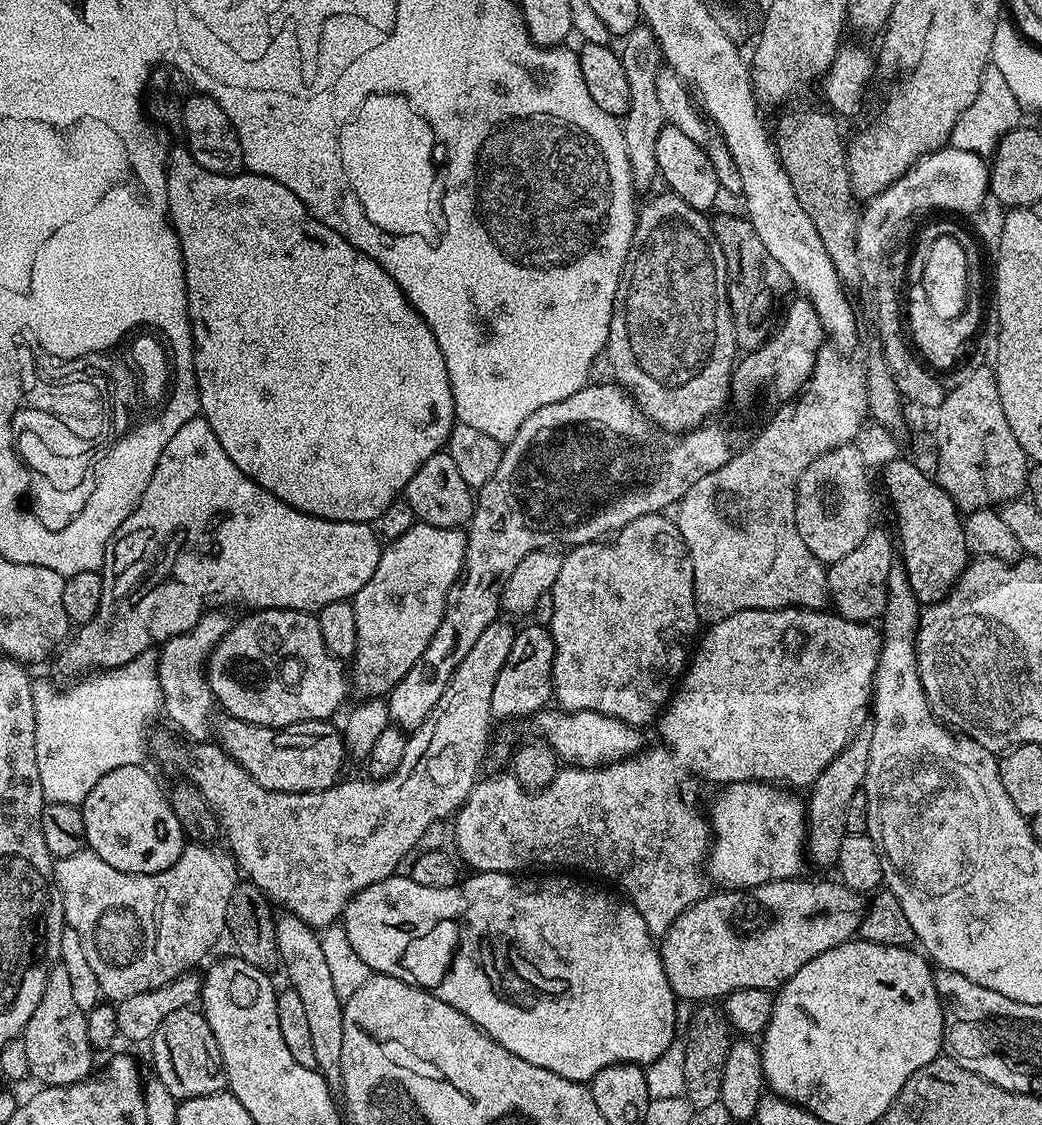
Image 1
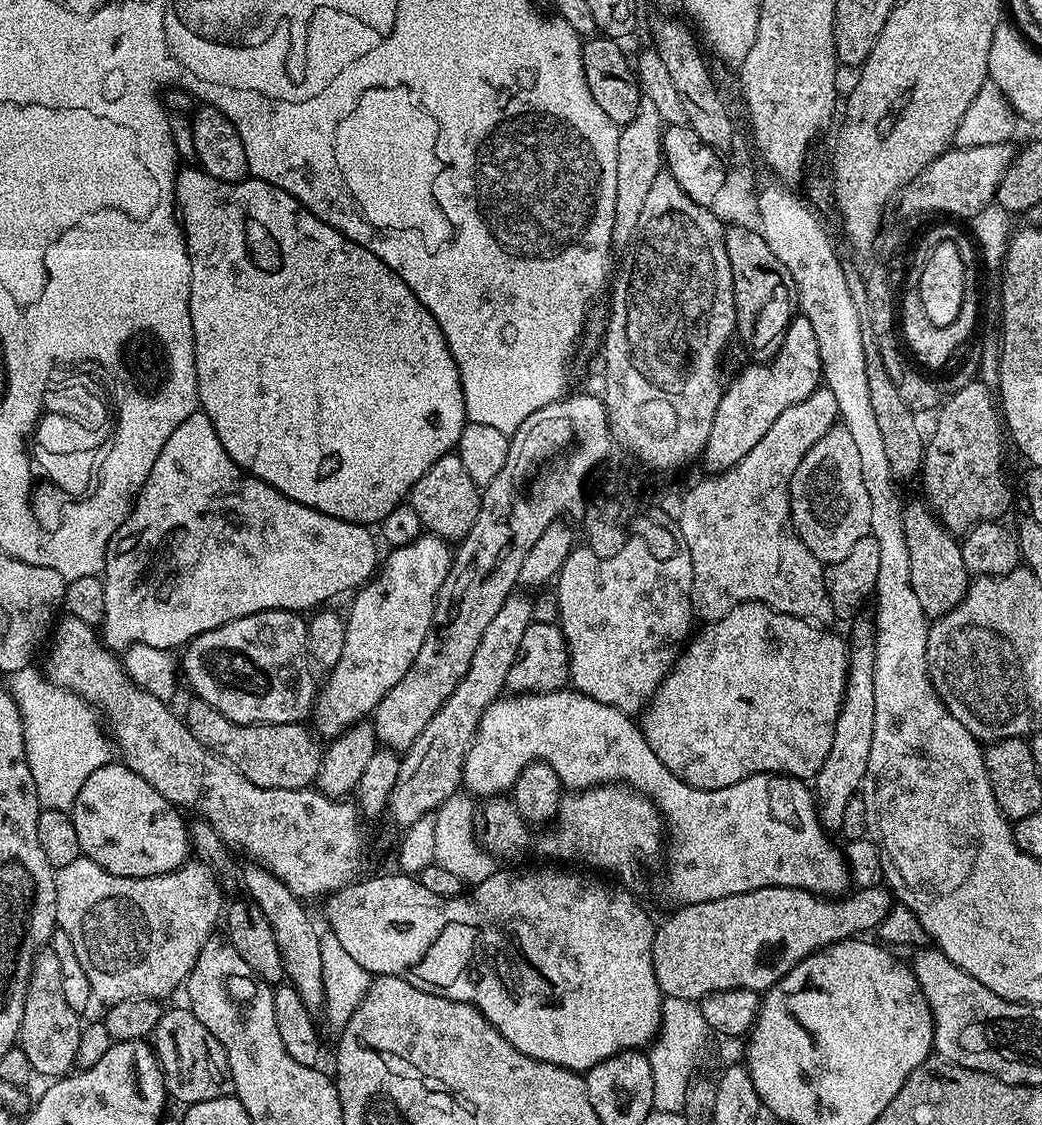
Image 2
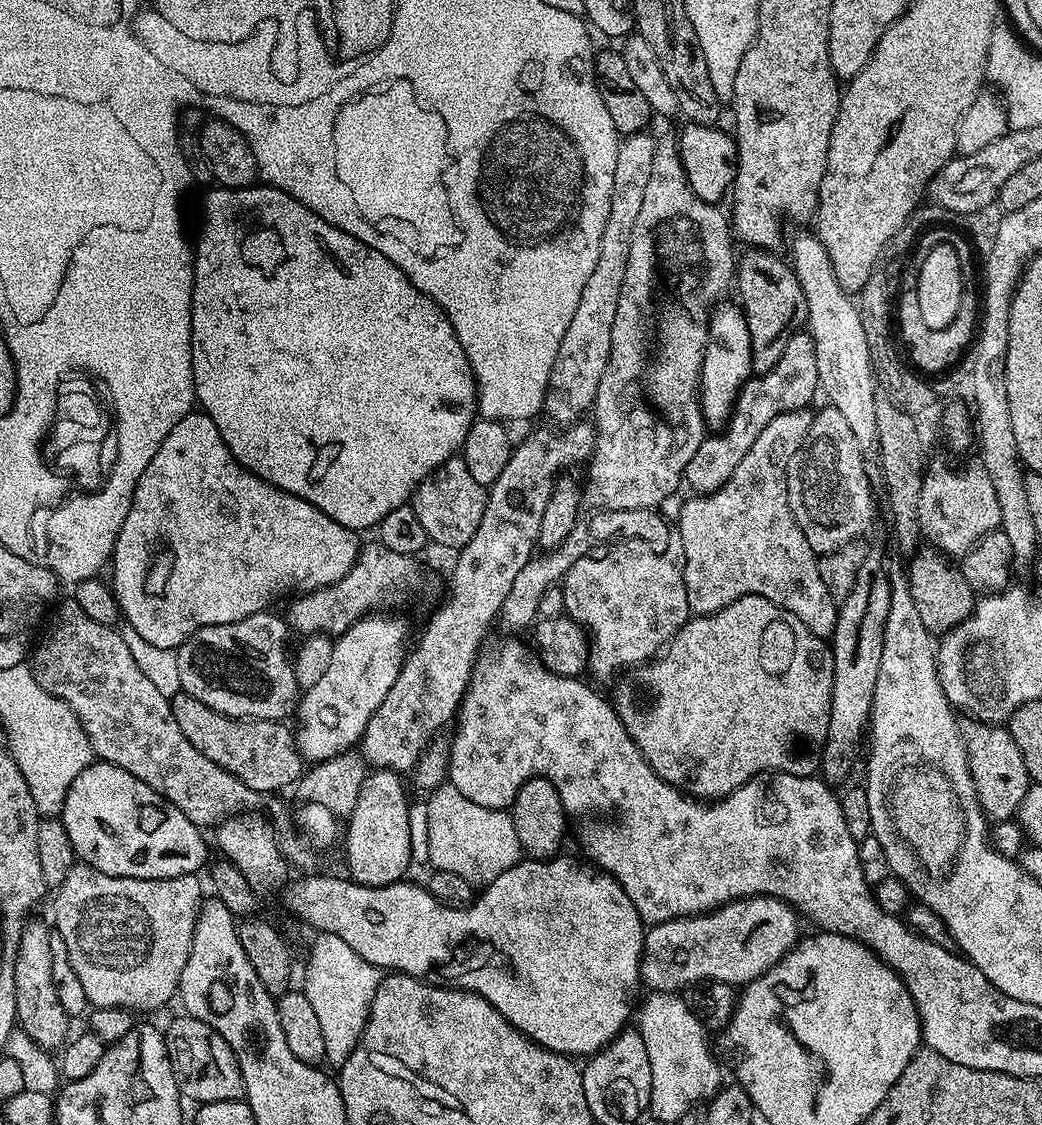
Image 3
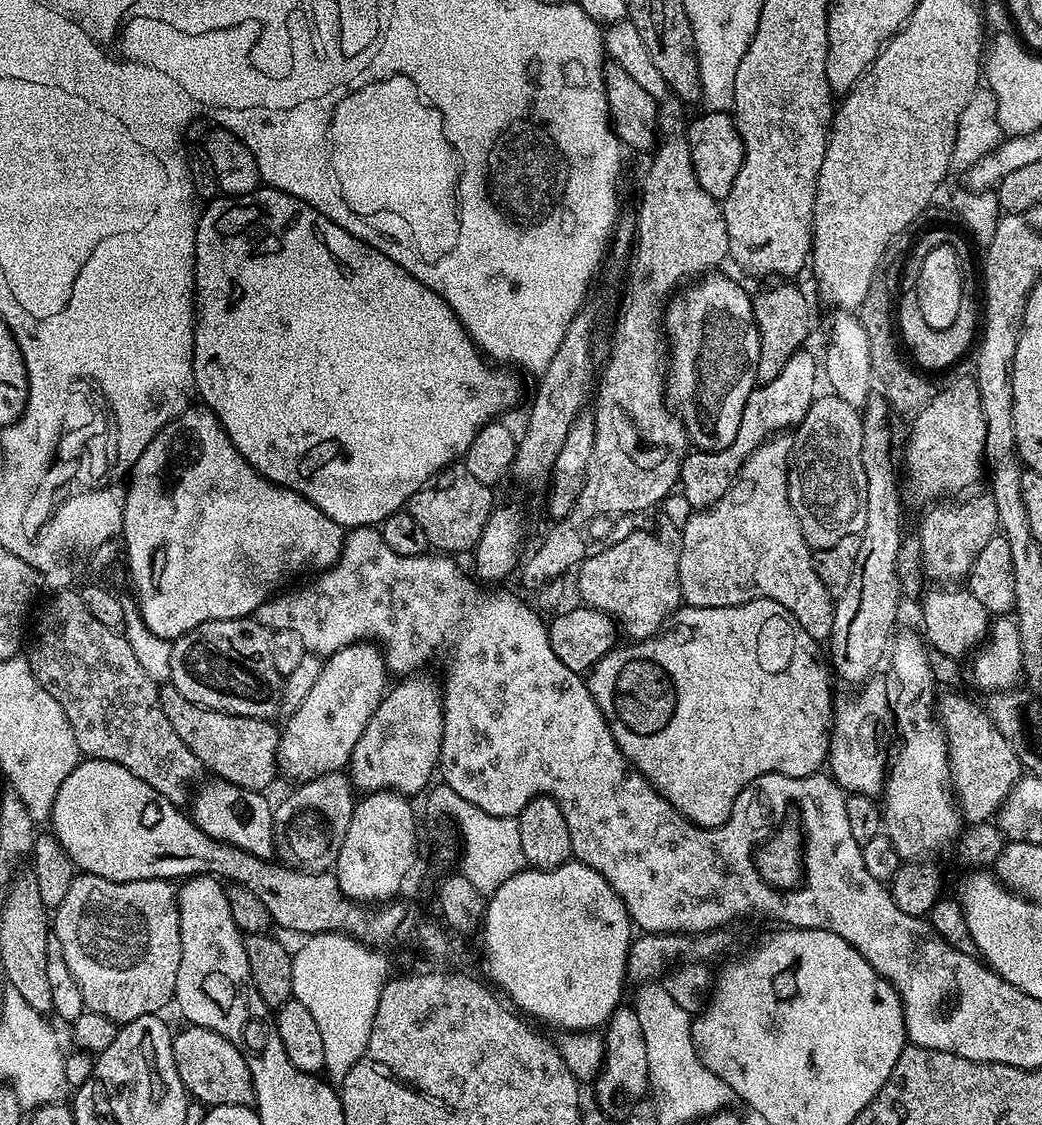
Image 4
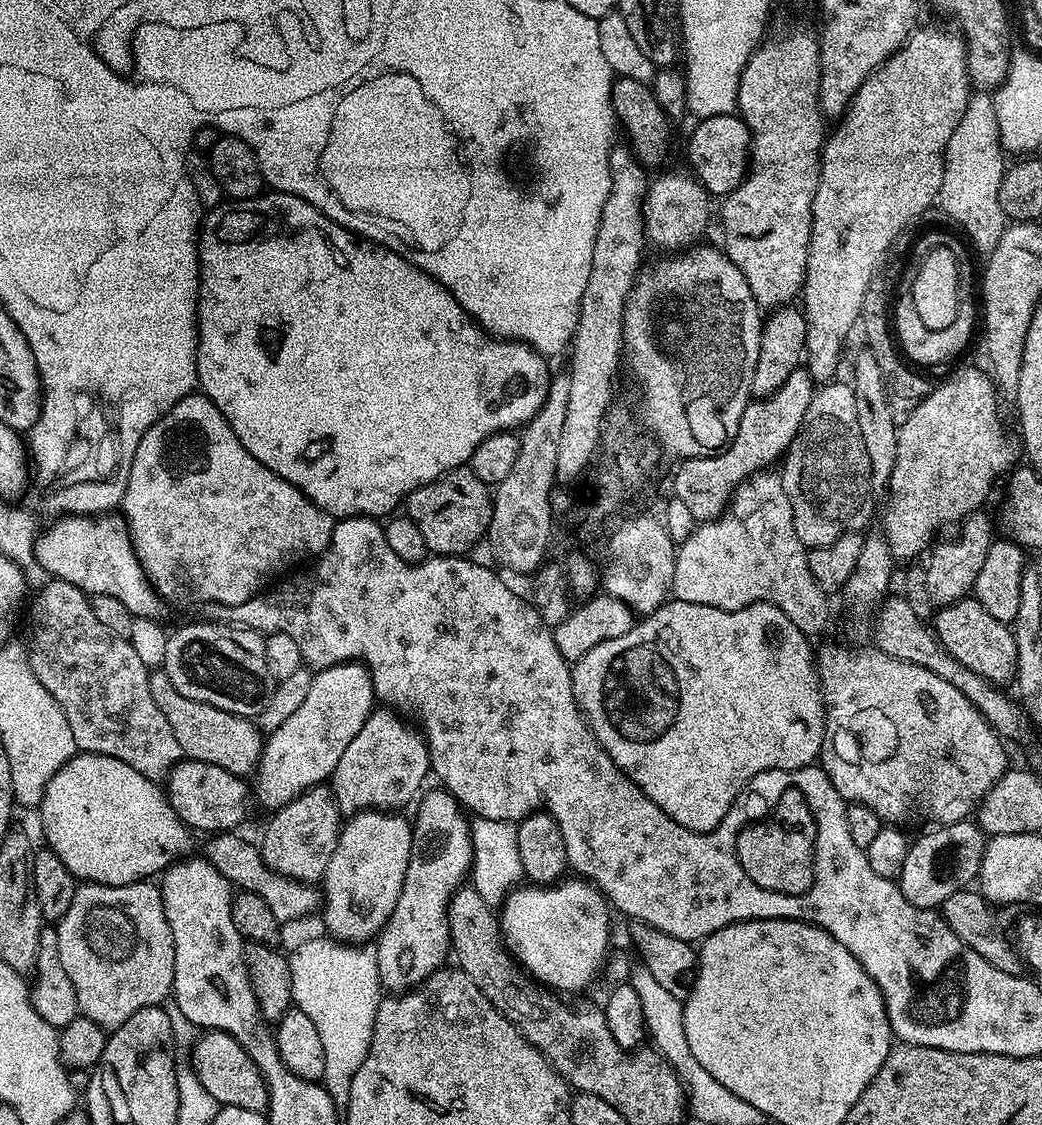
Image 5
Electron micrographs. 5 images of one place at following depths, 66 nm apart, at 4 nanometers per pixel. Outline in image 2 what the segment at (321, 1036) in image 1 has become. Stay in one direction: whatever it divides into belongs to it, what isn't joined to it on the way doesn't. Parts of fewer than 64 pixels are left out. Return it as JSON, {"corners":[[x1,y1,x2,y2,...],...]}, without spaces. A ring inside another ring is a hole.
{"corners":[[255,862,245,863,242,868,242,884,247,895,266,914,270,930,274,930,274,942,278,942,278,954,282,954,282,966,287,983,298,990,298,998,306,1002,308,1009,316,1014,324,1007,324,983,322,982,321,933,316,932,316,924,308,917,305,905,269,868]]}

